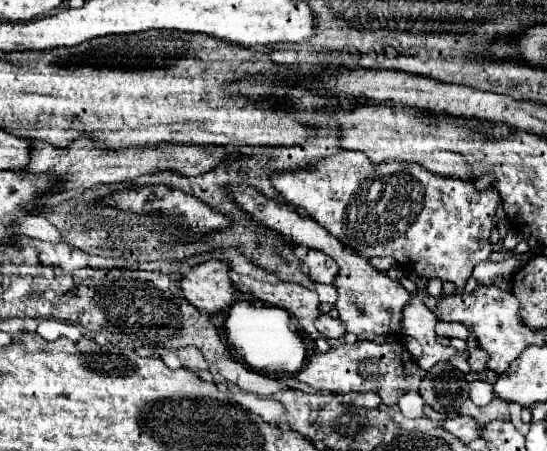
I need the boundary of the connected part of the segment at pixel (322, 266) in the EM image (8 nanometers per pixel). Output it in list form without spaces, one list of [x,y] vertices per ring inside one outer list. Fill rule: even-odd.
[[[309,251],[305,257],[303,257],[303,263],[309,267],[309,277],[315,281],[315,283],[333,283],[339,267],[337,263],[327,257],[323,251]]]

